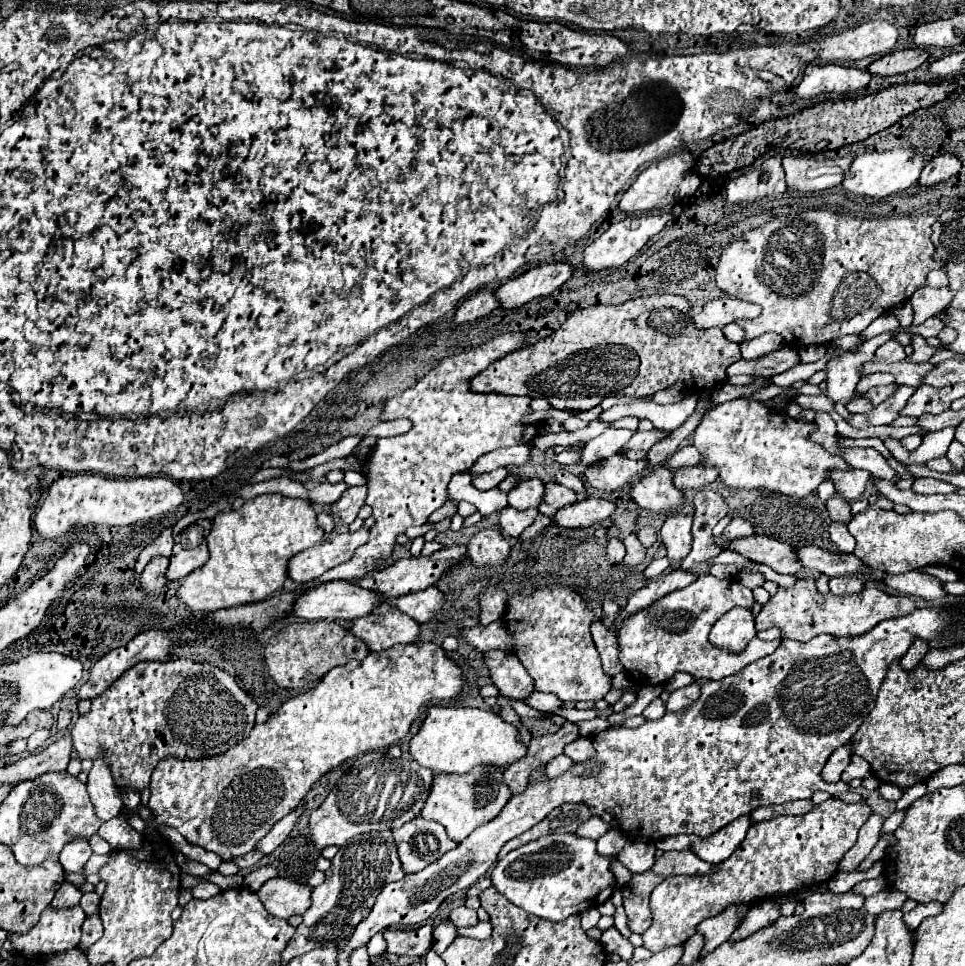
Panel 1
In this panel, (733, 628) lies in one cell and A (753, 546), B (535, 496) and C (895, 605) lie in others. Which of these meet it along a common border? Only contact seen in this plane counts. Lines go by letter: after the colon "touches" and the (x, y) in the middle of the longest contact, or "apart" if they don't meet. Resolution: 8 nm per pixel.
A: apart
B: apart
C: touches (754, 625)

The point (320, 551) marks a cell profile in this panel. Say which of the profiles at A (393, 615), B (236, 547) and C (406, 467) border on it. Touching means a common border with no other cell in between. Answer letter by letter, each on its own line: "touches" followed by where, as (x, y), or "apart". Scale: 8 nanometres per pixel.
A: apart
B: touches (298, 553)
C: touches (343, 562)

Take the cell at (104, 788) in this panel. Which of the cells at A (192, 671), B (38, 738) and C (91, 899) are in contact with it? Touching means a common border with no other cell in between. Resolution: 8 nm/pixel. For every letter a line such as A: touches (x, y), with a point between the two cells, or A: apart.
A: touches (109, 769)
B: apart
C: apart

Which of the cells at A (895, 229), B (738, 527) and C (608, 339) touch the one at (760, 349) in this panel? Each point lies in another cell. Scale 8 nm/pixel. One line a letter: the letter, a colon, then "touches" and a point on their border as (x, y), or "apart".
A: touches (764, 333)
B: apart
C: touches (740, 351)

